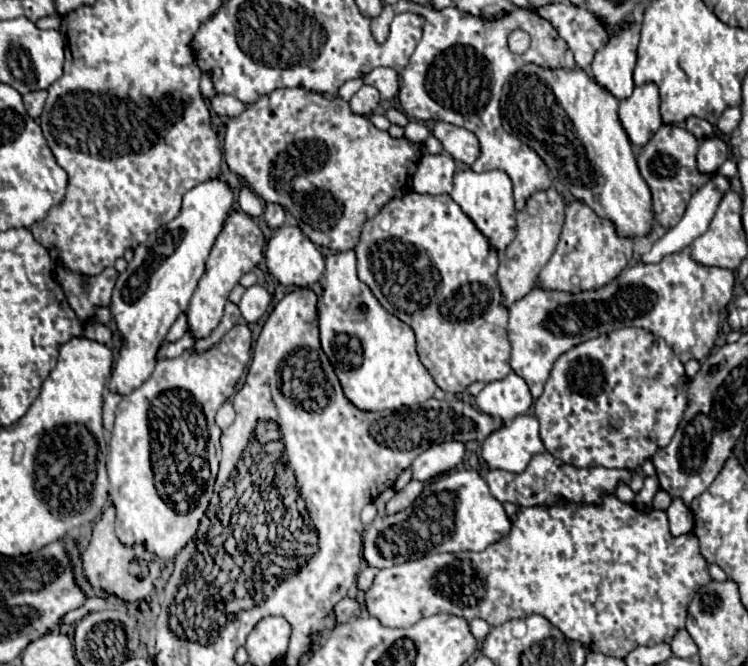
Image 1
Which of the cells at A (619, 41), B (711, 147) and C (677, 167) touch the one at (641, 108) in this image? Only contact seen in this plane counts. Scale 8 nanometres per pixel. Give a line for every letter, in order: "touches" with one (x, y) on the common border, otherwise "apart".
A: touches (630, 94)
B: apart
C: touches (650, 138)

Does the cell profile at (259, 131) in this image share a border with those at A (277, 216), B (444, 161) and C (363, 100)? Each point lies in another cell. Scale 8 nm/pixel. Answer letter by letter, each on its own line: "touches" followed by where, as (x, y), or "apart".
A: touches (281, 206)
B: touches (415, 172)
C: touches (356, 112)

